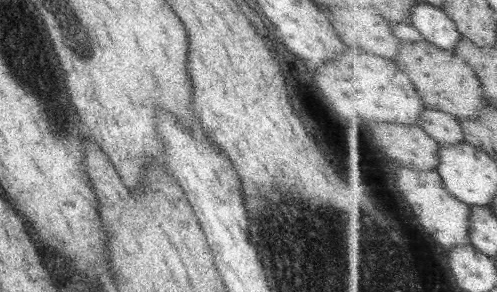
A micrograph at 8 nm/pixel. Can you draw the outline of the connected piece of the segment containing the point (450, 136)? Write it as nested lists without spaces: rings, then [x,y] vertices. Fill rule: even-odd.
[[[429,107],[424,110],[425,114],[421,115],[419,125],[439,144],[452,145],[465,141],[462,126],[457,117],[440,110],[429,110]]]

